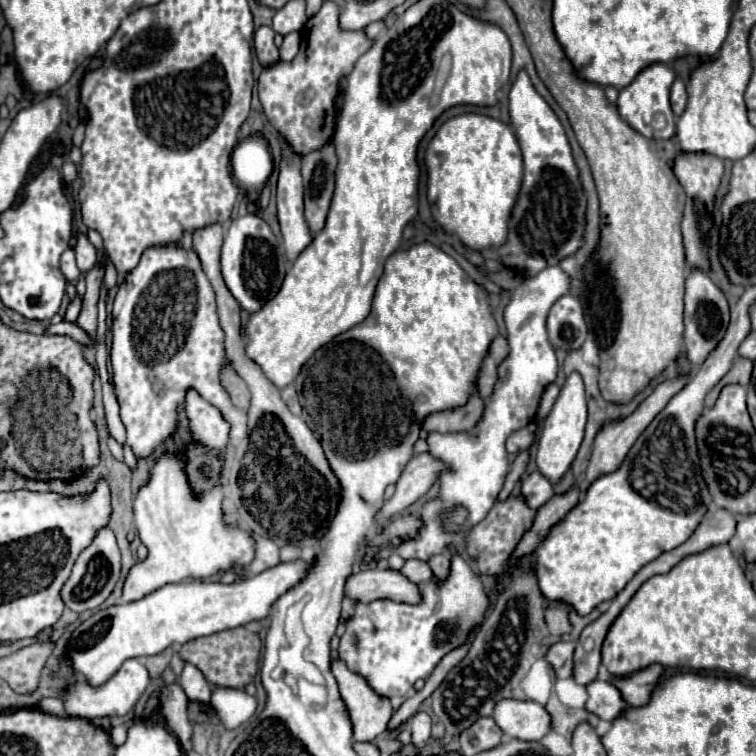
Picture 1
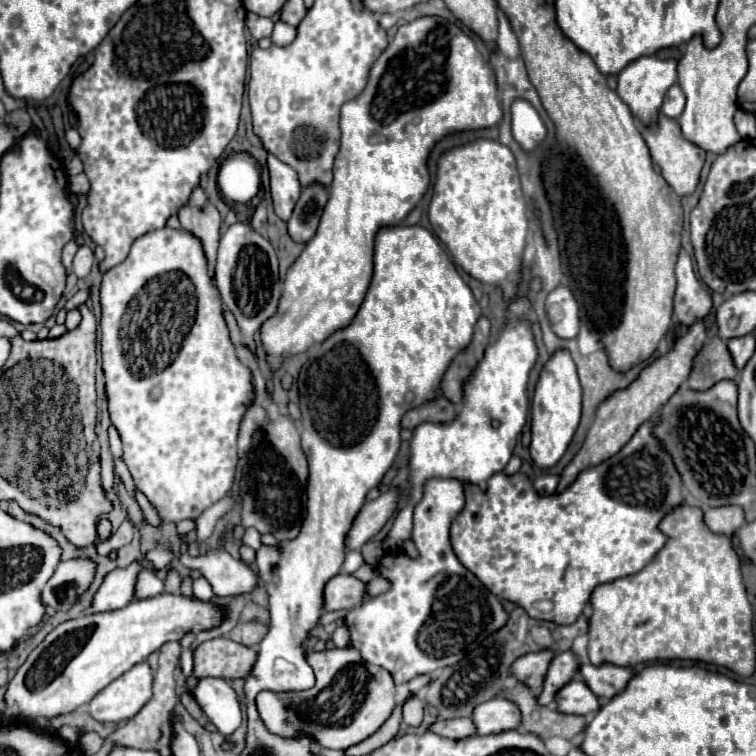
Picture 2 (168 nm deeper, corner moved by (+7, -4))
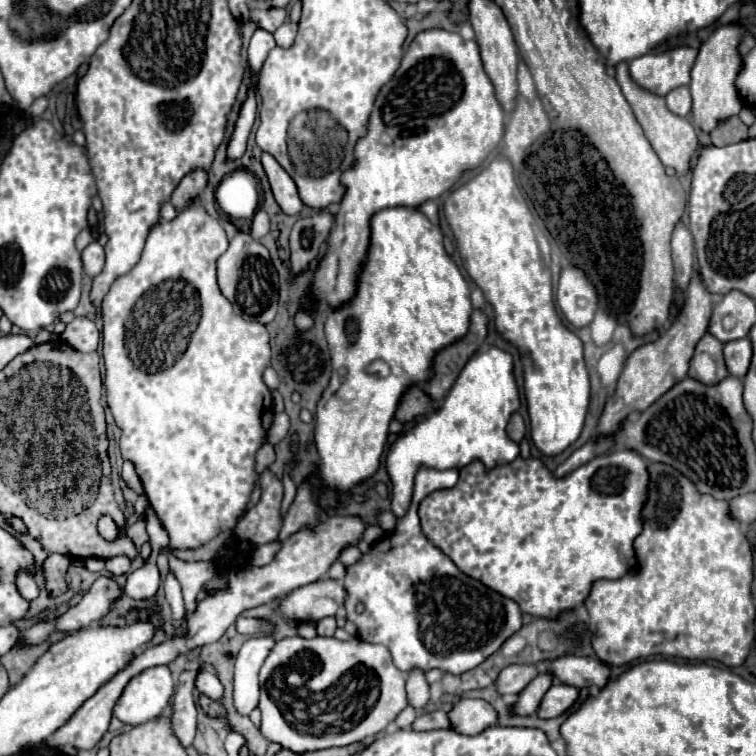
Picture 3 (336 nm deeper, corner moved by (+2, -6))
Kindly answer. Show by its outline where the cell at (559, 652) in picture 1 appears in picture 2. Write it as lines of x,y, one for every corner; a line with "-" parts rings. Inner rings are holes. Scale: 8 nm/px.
550,650
534,652
520,656
512,666
510,666
510,676
514,676
518,682
528,686
534,694
540,692
540,686
544,682
544,670
548,670
548,662
552,660

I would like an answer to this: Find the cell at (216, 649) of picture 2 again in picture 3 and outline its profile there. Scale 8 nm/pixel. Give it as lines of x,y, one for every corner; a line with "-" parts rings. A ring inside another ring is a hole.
189,670
179,676
177,692
173,696
173,730
179,738
179,742
187,748
193,744
197,729
197,708
193,702
193,688
197,680
199,670

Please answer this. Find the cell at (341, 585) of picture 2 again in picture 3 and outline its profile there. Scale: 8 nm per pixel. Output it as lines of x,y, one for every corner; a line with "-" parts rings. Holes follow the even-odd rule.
321,578
313,584
293,590
287,598
279,600
279,610
295,620
321,620
335,616
345,604
345,588
333,578

